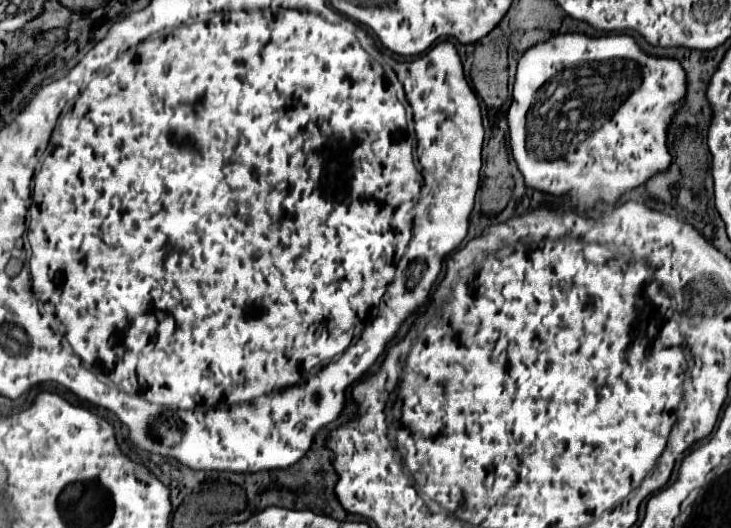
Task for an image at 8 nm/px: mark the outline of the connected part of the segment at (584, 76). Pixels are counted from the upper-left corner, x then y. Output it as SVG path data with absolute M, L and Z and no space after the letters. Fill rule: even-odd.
M566 33L566 35L556 35L544 43L538 43L530 47L524 57L518 63L518 73L516 73L516 83L512 91L512 105L508 109L508 123L510 123L510 147L512 147L512 157L518 163L518 169L524 175L526 187L550 193L554 197L568 197L576 207L592 207L598 201L604 203L614 203L618 197L634 189L638 185L644 185L652 175L668 169L670 165L670 153L666 147L666 127L674 115L674 111L680 107L680 101L686 95L686 75L684 69L676 59L668 57L654 57L644 53L636 41L630 35L610 35L610 37L586 37L580 33Z

